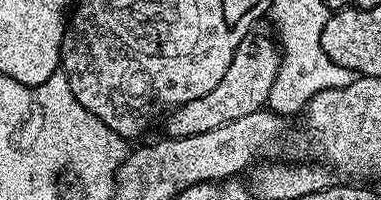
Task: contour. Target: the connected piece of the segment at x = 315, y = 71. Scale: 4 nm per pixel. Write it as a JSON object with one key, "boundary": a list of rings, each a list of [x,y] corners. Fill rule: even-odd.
{"boundary":[[[275,16],[270,20],[279,49],[282,53],[280,68],[277,70],[276,80],[272,84],[267,109],[283,118],[305,109],[307,102],[328,89],[340,89],[350,86],[359,80],[360,75],[354,70],[348,70],[336,62],[332,62],[324,54],[322,34],[327,24],[325,16]]]}

